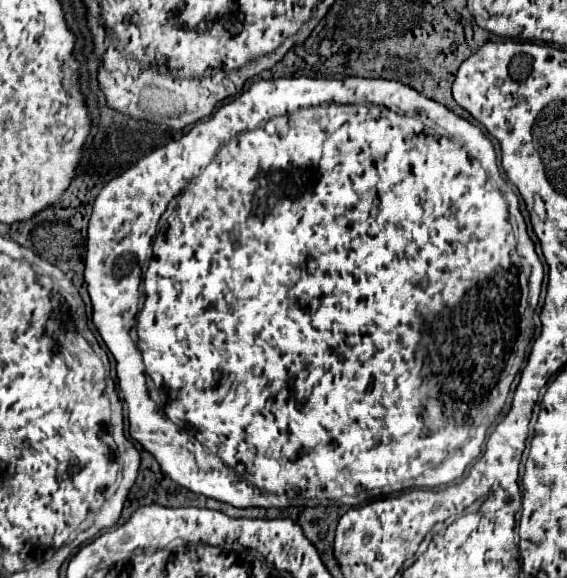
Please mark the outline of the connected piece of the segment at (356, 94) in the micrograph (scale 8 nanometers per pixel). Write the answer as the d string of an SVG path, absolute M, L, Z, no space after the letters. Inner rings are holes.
M281 77L281 79L255 81L255 83L251 83L251 87L243 95L239 95L237 99L221 105L217 109L217 113L213 113L207 121L201 121L199 125L195 125L187 135L183 135L181 139L171 141L169 145L153 151L145 159L141 159L135 167L131 167L123 175L117 175L115 179L111 179L101 189L101 193L97 195L95 203L93 203L93 213L91 213L87 231L89 233L87 233L87 257L85 257L85 283L87 283L87 291L91 295L93 323L95 323L97 331L99 331L101 339L105 341L107 349L111 351L111 355L117 361L117 379L119 379L119 387L121 387L123 399L127 403L127 419L129 419L129 433L131 433L131 437L135 441L139 441L157 459L157 463L161 465L163 473L167 473L177 485L181 485L181 487L185 487L185 489L189 489L193 493L199 493L199 495L205 495L205 497L229 503L229 505L237 508L259 506L263 506L266 509L272 507L286 508L291 503L289 497L293 497L293 501L317 499L321 503L333 501L338 506L349 505L349 507L355 507L355 505L361 505L361 503L371 501L375 497L399 491L399 483L405 483L405 481L411 481L411 485L415 483L415 487L437 487L437 485L447 485L447 483L451 483L455 479L461 479L463 473L465 473L465 469L469 467L469 463L481 453L481 445L485 441L487 427L501 413L501 409L505 405L505 399L509 395L509 387L511 387L515 375L521 371L521 367L525 363L527 345L531 341L531 329L535 331L533 313L535 313L539 291L541 291L541 283L543 283L543 267L541 267L541 263L537 259L534 242L531 241L531 237L527 233L525 219L523 219L523 215L519 211L519 199L511 191L511 187L503 181L503 177L499 173L497 155L493 143L483 135L483 131L479 127L471 125L463 117L459 117L453 111L449 111L445 105L441 105L441 103L437 103L433 99L427 99L425 95L417 93L415 89L411 89L411 87L407 87L407 85L399 83L399 81L363 79L363 77L345 77L345 79L339 79L339 81L337 79L311 79L311 77L297 77L297 79L291 79L291 77L285 79L285 77ZM385 105L399 107L399 109L389 109ZM265 169L269 169L269 197L271 197L267 201L265 201L265 197L259 197L259 195L265 193ZM139 283L141 283L141 291L145 295L143 307L141 307L141 311L137 315L137 337L141 341L139 349L141 349L143 357L139 355L137 343L135 343L135 339L131 335L131 329L135 327L135 317L133 315L137 313L137 301L140 299ZM147 375L153 381L157 381L157 385L159 385L159 381L165 381L165 385L161 385L159 393L161 393L161 403L163 403L163 411L167 413L167 417L165 417L165 413L161 413L161 409L159 409L161 405L157 405L157 389L153 389L153 385L151 385L151 381L149 381ZM221 461L225 461L225 465L229 465L229 467L223 469ZM241 477L245 481L249 481L249 485L253 485L257 489L257 493L255 493L255 489L243 489Z

